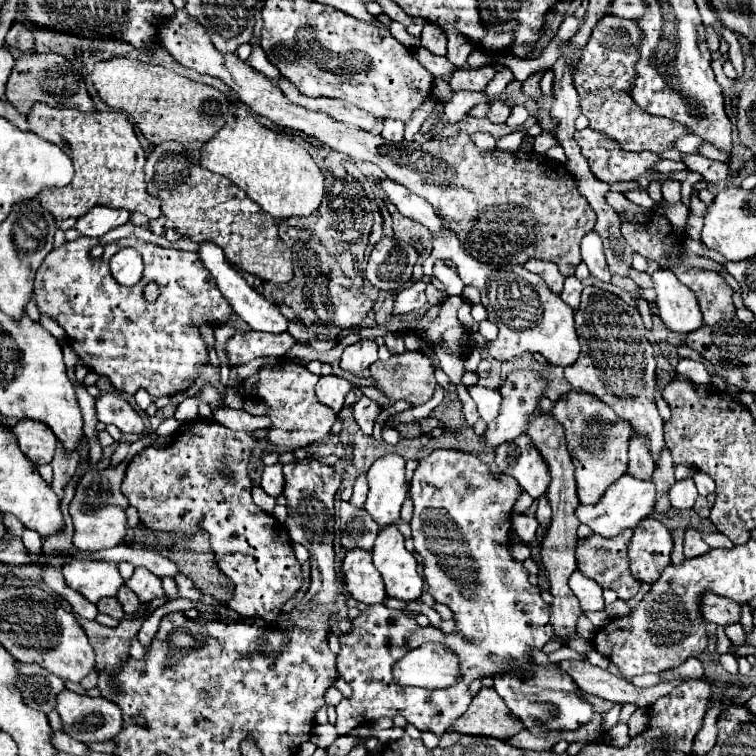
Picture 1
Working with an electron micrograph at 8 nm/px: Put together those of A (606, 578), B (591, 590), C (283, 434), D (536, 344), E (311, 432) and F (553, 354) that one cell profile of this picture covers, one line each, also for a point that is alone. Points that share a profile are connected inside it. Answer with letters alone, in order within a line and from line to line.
A
B
C E
D F

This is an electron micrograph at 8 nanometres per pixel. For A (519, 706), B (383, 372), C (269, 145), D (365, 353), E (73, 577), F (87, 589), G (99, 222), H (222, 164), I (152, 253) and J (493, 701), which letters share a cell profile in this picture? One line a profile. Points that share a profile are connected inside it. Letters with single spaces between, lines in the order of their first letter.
A
B
C H
D
E F
G
I
J

